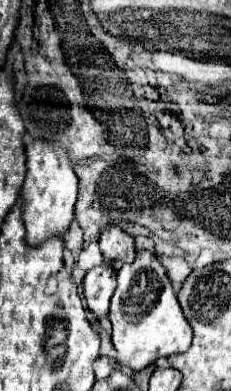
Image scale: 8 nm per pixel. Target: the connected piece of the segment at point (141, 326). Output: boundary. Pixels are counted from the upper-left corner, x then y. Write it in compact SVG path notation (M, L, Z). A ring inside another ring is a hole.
M138 251L132 263L124 263L118 269L118 287L112 295L110 321L118 361L134 371L144 369L158 357L188 351L192 343L192 327L184 317L172 281L168 279L160 257L152 251Z

